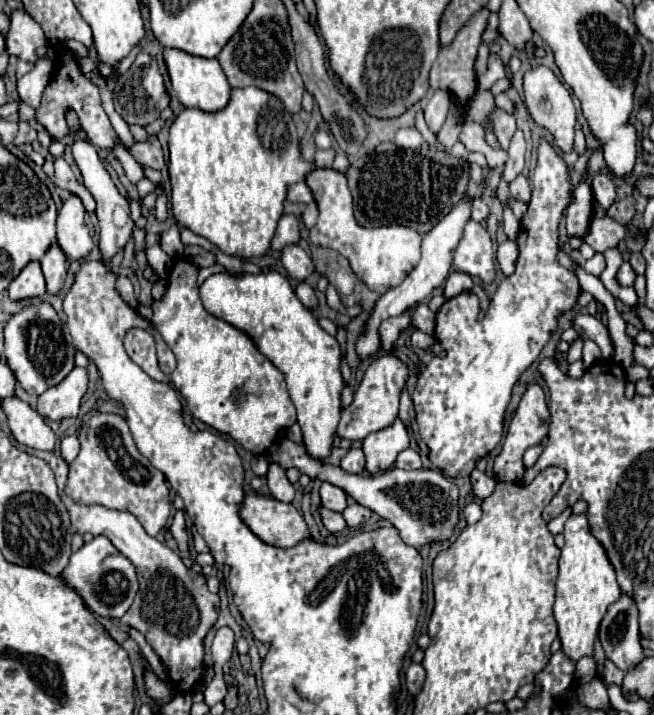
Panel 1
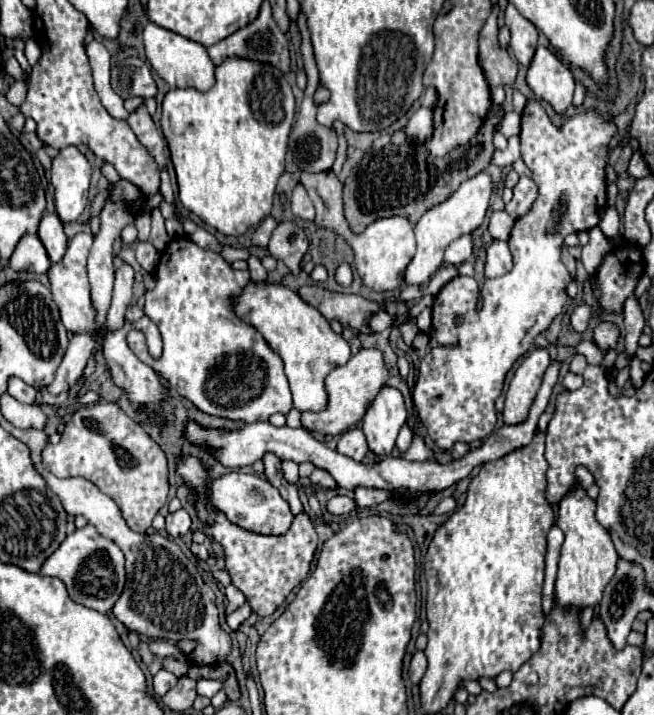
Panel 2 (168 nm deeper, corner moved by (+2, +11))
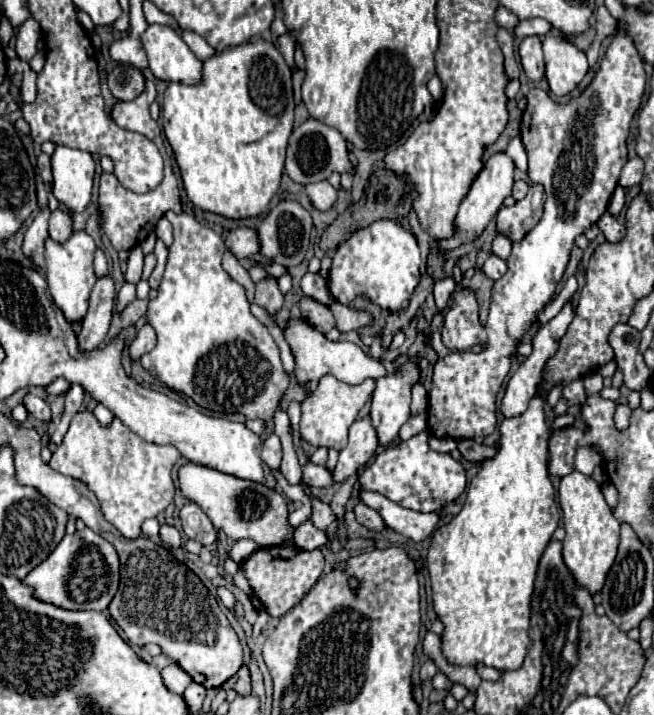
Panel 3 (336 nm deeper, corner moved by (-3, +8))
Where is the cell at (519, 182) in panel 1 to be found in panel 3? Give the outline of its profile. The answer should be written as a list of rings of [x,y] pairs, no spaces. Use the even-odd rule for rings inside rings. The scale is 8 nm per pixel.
[[[532,184],[526,198],[518,200],[510,208],[500,208],[498,212],[498,232],[506,234],[510,240],[520,240],[538,220],[544,208],[544,188]]]

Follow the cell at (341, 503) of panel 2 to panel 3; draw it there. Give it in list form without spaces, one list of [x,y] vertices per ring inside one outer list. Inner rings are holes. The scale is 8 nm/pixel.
[[[358,502],[358,504],[354,506],[354,514],[356,514],[356,520],[358,520],[360,524],[364,524],[366,528],[372,528],[372,530],[382,530],[382,528],[384,528],[384,520],[380,518],[380,514],[378,514],[376,510],[368,508],[368,506],[362,504],[362,502]]]

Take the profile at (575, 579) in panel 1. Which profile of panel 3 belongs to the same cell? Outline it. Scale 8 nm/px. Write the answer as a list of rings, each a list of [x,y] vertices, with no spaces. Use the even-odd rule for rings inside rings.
[[[572,472],[560,480],[560,508],[564,518],[564,562],[570,568],[570,574],[574,576],[576,584],[580,588],[586,588],[590,594],[598,594],[602,590],[602,584],[606,580],[606,572],[614,564],[614,556],[618,550],[618,538],[620,538],[620,522],[612,516],[610,506],[606,504],[600,486],[592,480],[592,476]]]

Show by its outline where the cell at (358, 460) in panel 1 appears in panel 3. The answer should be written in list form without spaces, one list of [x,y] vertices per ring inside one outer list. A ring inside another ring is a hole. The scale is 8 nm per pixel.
[[[370,418],[356,420],[350,426],[350,440],[344,450],[340,450],[338,464],[332,472],[334,482],[342,482],[350,476],[354,476],[376,452],[378,440],[376,440],[376,430],[370,424]]]

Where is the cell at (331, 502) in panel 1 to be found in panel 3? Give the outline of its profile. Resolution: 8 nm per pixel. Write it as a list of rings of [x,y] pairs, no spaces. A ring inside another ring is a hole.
[[[308,462],[308,464],[302,468],[302,480],[304,480],[308,486],[318,486],[318,488],[330,488],[330,486],[334,486],[332,472],[330,472],[326,466],[316,466],[316,464],[312,464],[312,462]]]

